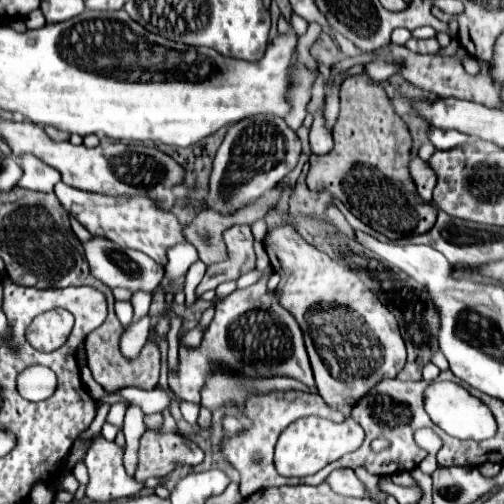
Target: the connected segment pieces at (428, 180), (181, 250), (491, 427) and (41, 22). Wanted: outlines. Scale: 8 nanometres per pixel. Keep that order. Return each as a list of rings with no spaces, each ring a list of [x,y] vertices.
[[[414,156],[414,158],[410,160],[410,176],[414,178],[418,196],[420,196],[424,202],[430,202],[430,200],[432,200],[432,190],[434,190],[434,184],[436,184],[436,174],[428,168],[426,162],[422,162],[420,158]]]
[[[176,244],[168,250],[168,264],[166,264],[166,276],[170,280],[182,278],[188,268],[198,260],[198,252],[192,244]]]
[[[432,382],[424,392],[424,406],[428,416],[436,426],[440,426],[446,434],[458,438],[458,440],[486,440],[492,438],[498,432],[498,424],[488,410],[486,404],[482,404],[476,396],[472,396],[466,388],[454,382]]]
[[[39,9],[32,11],[23,19],[27,29],[34,30],[41,28],[46,24],[44,15],[42,11]]]

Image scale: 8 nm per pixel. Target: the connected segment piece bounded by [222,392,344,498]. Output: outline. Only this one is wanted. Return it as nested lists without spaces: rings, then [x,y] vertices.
[[[272,392],[266,396],[250,396],[246,400],[246,408],[244,414],[254,422],[252,428],[248,428],[246,432],[230,438],[224,442],[224,456],[226,460],[240,472],[240,494],[246,498],[250,496],[250,490],[258,490],[258,488],[266,488],[266,486],[280,486],[280,484],[296,484],[296,478],[284,478],[278,476],[272,458],[274,458],[274,446],[278,436],[282,434],[282,430],[286,430],[288,424],[304,418],[304,416],[322,416],[334,422],[342,422],[344,416],[340,412],[332,412],[324,400],[318,394],[306,394],[306,392]]]

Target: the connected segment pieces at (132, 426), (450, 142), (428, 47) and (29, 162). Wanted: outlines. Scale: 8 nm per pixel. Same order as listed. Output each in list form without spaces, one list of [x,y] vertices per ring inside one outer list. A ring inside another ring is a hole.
[[[128,406],[128,410],[126,410],[126,418],[124,418],[124,436],[126,436],[124,468],[126,468],[126,472],[130,472],[130,474],[132,474],[132,478],[134,478],[136,462],[138,462],[138,448],[140,448],[140,436],[142,436],[142,432],[146,430],[146,428],[144,428],[144,422],[142,422],[142,418],[144,418],[144,412],[142,412],[142,410],[138,408],[138,406]]]
[[[426,126],[428,130],[428,140],[434,144],[436,150],[452,150],[452,148],[458,148],[458,146],[464,146],[470,136],[466,134],[460,134],[460,132],[442,132],[442,130],[436,130],[434,126]]]
[[[410,38],[410,40],[406,42],[406,48],[412,50],[412,52],[416,52],[416,54],[436,54],[436,52],[440,50],[436,38],[428,38],[428,40]]]
[[[32,154],[18,156],[18,164],[22,166],[22,178],[18,180],[20,188],[28,190],[40,190],[40,192],[52,192],[54,184],[60,180],[60,174],[56,168],[48,166],[40,158],[34,158]]]

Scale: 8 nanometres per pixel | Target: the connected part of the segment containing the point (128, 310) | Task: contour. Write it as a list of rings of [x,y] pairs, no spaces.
[[[116,300],[114,310],[116,310],[116,316],[122,322],[122,326],[128,326],[132,322],[132,304],[130,302],[118,302]]]

